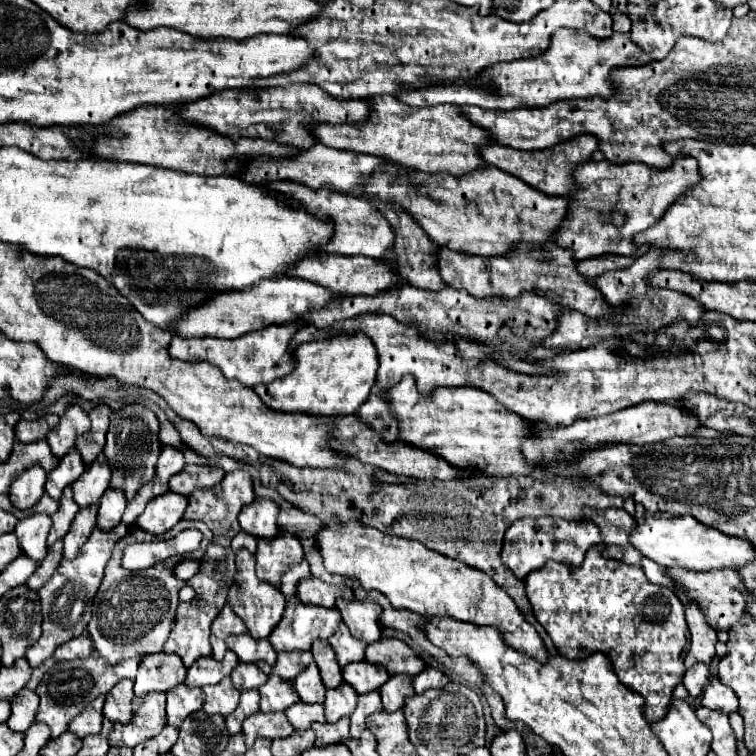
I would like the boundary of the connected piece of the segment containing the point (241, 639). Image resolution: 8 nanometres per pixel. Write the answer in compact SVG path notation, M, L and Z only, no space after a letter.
M231 635L225 639L227 647L237 653L239 661L243 663L255 663L255 661L267 661L269 665L275 663L277 653L271 647L269 639L253 639L251 635Z

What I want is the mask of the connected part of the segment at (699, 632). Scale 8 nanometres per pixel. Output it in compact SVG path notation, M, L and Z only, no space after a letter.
M693 603L685 605L685 617L691 633L691 651L685 659L685 667L693 667L697 663L709 665L715 657L715 643L717 643L717 633L705 623L705 615L693 607Z

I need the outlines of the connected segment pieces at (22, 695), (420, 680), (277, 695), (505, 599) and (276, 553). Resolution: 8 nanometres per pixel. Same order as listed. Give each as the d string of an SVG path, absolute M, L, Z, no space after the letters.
M21 689L11 699L11 717L7 719L7 725L11 731L27 731L35 723L35 713L39 707L39 695L31 689Z
M426 666L423 673L419 673L417 677L413 678L413 688L415 693L421 694L421 691L425 691L429 687L441 689L447 681L449 681L449 677L439 667Z
M275 673L269 675L267 683L259 689L259 693L261 693L261 711L285 711L289 705L299 701L297 691Z
M357 521L339 527L331 523L319 533L319 547L329 573L357 579L365 591L383 593L395 609L409 609L423 617L451 617L475 625L495 627L505 643L539 663L547 663L547 649L531 623L525 621L513 599L483 571L459 559L427 549L419 541L397 539Z
M283 533L273 539L259 539L257 553L263 553L263 571L257 571L257 577L279 587L279 579L289 565L303 559L303 545L295 533Z

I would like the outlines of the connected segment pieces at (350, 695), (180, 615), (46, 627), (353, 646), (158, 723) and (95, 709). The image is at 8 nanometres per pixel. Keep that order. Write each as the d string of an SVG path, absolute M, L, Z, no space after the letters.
M341 683L335 689L327 689L325 699L325 717L327 723L337 723L343 715L351 715L357 705L357 693L349 683Z
M209 545L205 555L201 557L199 571L189 579L189 585L195 589L195 599L189 603L179 603L177 607L177 619L173 623L173 631L163 647L165 653L177 653L185 667L191 667L199 657L205 657L211 653L209 647L209 629L221 607L225 605L227 593L229 593L229 583L233 583L235 575L235 555L229 547L221 545Z
M119 523L111 531L101 531L95 527L87 543L81 547L81 553L71 561L63 559L59 569L53 573L53 577L39 589L41 609L43 609L43 633L39 641L29 647L25 655L31 667L39 667L47 657L53 655L53 651L61 643L73 639L75 635L81 635L87 629L87 623L91 619L93 597L103 581L103 569L111 557L111 549L121 537L127 535L127 531L129 527L125 523Z
M341 623L339 629L329 637L329 643L333 645L333 649L337 653L337 661L339 661L341 667L345 667L347 663L365 659L367 643L361 643L359 639L353 639L353 635L349 635L349 629L345 627L345 623Z
M147 693L145 697L135 697L133 717L129 723L115 723L115 729L107 737L111 747L135 747L145 739L157 737L167 725L165 713L165 693Z
M103 695L97 697L93 703L89 703L89 707L85 707L85 711L81 711L81 715L73 717L71 723L69 723L69 731L73 731L79 737L93 735L93 733L101 731L101 721L103 721L101 707L103 707L103 701L105 701Z

